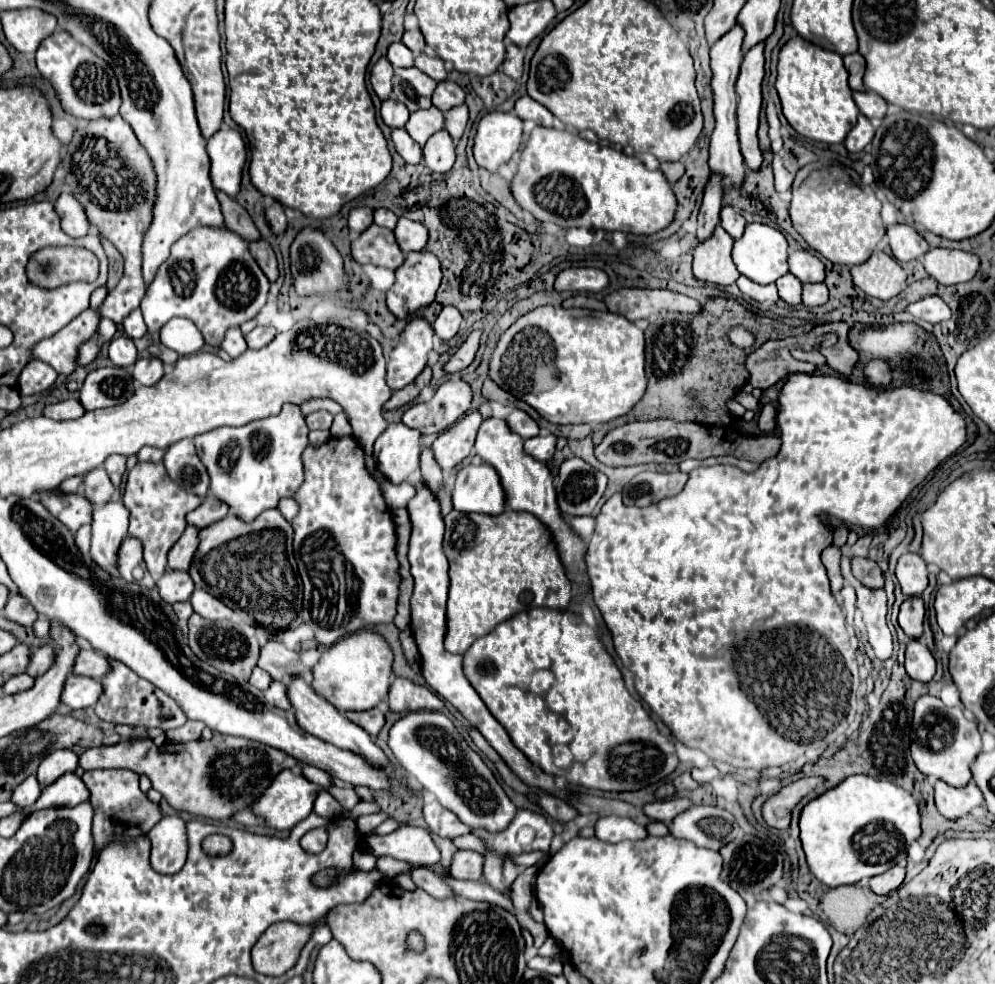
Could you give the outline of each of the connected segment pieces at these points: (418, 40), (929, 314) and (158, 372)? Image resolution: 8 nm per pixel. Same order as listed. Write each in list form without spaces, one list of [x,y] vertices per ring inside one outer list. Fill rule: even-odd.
[[[419,29],[405,31],[402,42],[405,43],[415,55],[417,55],[417,53],[423,53],[423,49],[425,49],[425,41],[423,41],[423,35]]]
[[[925,297],[917,303],[911,303],[907,307],[907,311],[927,323],[941,323],[941,321],[947,321],[951,317],[951,309],[949,305],[941,299],[941,297]]]
[[[141,357],[135,363],[133,377],[141,385],[155,385],[163,377],[163,363],[157,357]]]

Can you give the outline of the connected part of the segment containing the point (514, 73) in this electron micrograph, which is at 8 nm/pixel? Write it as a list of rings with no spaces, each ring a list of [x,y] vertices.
[[[511,41],[507,43],[507,57],[503,63],[503,71],[513,79],[521,79],[521,73],[523,73],[523,51]]]

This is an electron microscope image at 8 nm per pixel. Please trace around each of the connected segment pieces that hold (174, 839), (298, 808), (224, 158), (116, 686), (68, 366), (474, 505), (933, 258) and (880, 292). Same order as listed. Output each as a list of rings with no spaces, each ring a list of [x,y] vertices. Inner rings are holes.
[[[179,815],[163,817],[149,833],[151,839],[151,865],[159,873],[173,875],[181,871],[187,861],[187,829]]]
[[[285,769],[273,779],[269,789],[265,789],[265,793],[261,793],[261,797],[257,797],[257,801],[251,805],[251,811],[255,815],[263,817],[265,825],[275,831],[291,831],[299,821],[303,821],[313,811],[313,801],[317,797],[317,791],[321,791],[321,789],[323,787],[307,781],[301,773],[297,773],[293,769]]]
[[[219,129],[207,141],[211,159],[211,179],[215,189],[235,197],[239,193],[241,169],[245,163],[245,141],[235,129]]]
[[[107,657],[107,661],[109,661],[109,673],[99,679],[103,685],[103,693],[93,707],[95,713],[103,721],[125,723],[131,727],[147,727],[147,729],[161,727],[165,731],[169,731],[173,727],[181,727],[187,721],[181,707],[171,697],[161,693],[161,689],[157,689],[155,685],[149,685],[149,681],[137,677],[127,665],[121,665],[121,661],[111,659],[111,657]]]
[[[98,288],[91,295],[90,306],[87,310],[73,319],[67,327],[63,327],[57,335],[35,345],[33,349],[35,359],[49,363],[61,375],[75,373],[77,371],[77,349],[85,341],[89,341],[96,332],[100,321],[97,310],[101,307],[105,295],[107,295],[107,289]]]
[[[487,463],[463,467],[453,487],[453,505],[461,513],[503,513],[505,493],[495,469]]]
[[[929,249],[923,257],[927,273],[941,285],[971,281],[979,269],[979,257],[959,249]]]
[[[875,251],[865,263],[851,267],[851,277],[861,291],[881,301],[899,295],[907,281],[905,269],[883,251]]]

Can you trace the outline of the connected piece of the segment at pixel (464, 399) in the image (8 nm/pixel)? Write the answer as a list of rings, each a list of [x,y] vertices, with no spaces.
[[[449,379],[439,385],[431,401],[411,405],[403,415],[403,423],[407,427],[419,429],[423,435],[443,433],[471,409],[471,399],[473,391],[465,379]]]

